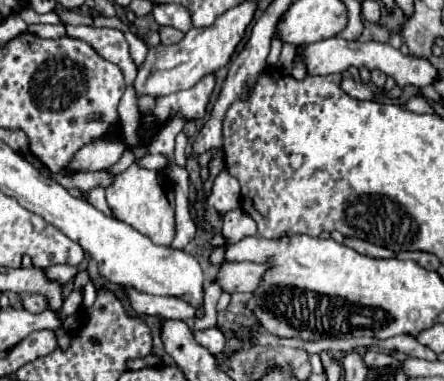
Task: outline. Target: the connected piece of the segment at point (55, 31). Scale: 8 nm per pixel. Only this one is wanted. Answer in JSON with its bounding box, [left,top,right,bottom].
[29,24,65,38]

